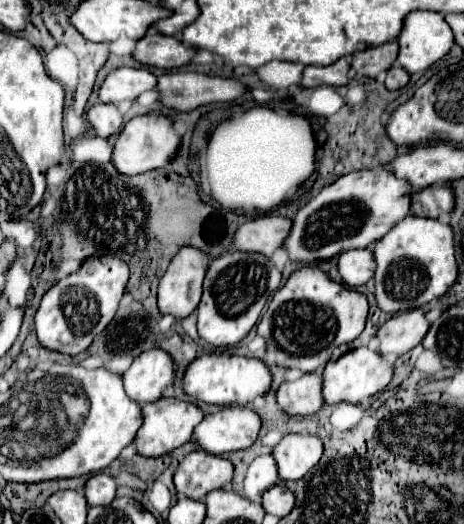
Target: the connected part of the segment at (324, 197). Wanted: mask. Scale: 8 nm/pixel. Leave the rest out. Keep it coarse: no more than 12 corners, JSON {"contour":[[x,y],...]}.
{"contour":[[385,167],[343,175],[295,213],[291,261],[365,249],[409,215]]}

